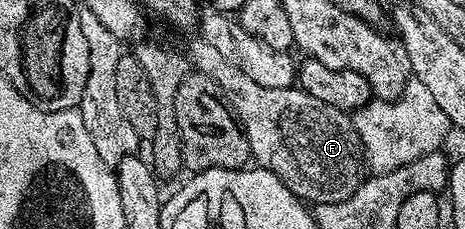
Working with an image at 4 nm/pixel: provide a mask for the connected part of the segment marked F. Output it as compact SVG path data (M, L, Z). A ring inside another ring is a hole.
M195 38L191 42L188 56L192 61L193 71L212 78L212 82L216 82L216 86L220 86L220 90L226 95L231 112L238 117L242 133L248 138L253 163L275 172L299 200L314 206L340 203L360 187L364 181L364 149L353 119L347 113L336 106L328 106L328 102L320 102L320 98L312 98L312 94L305 92L301 86L273 88L252 82L252 78L248 78L248 74L244 74L240 66L228 62L228 58L224 58L224 54L216 50L216 46L211 46L204 39Z

